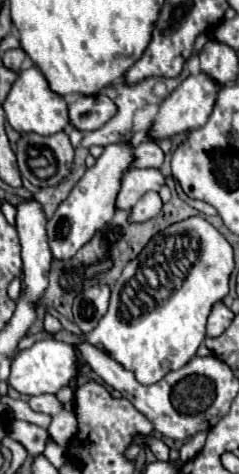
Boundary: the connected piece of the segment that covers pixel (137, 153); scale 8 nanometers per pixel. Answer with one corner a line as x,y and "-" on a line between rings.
143,142
133,150
133,168
159,168
163,164
163,152
155,142

